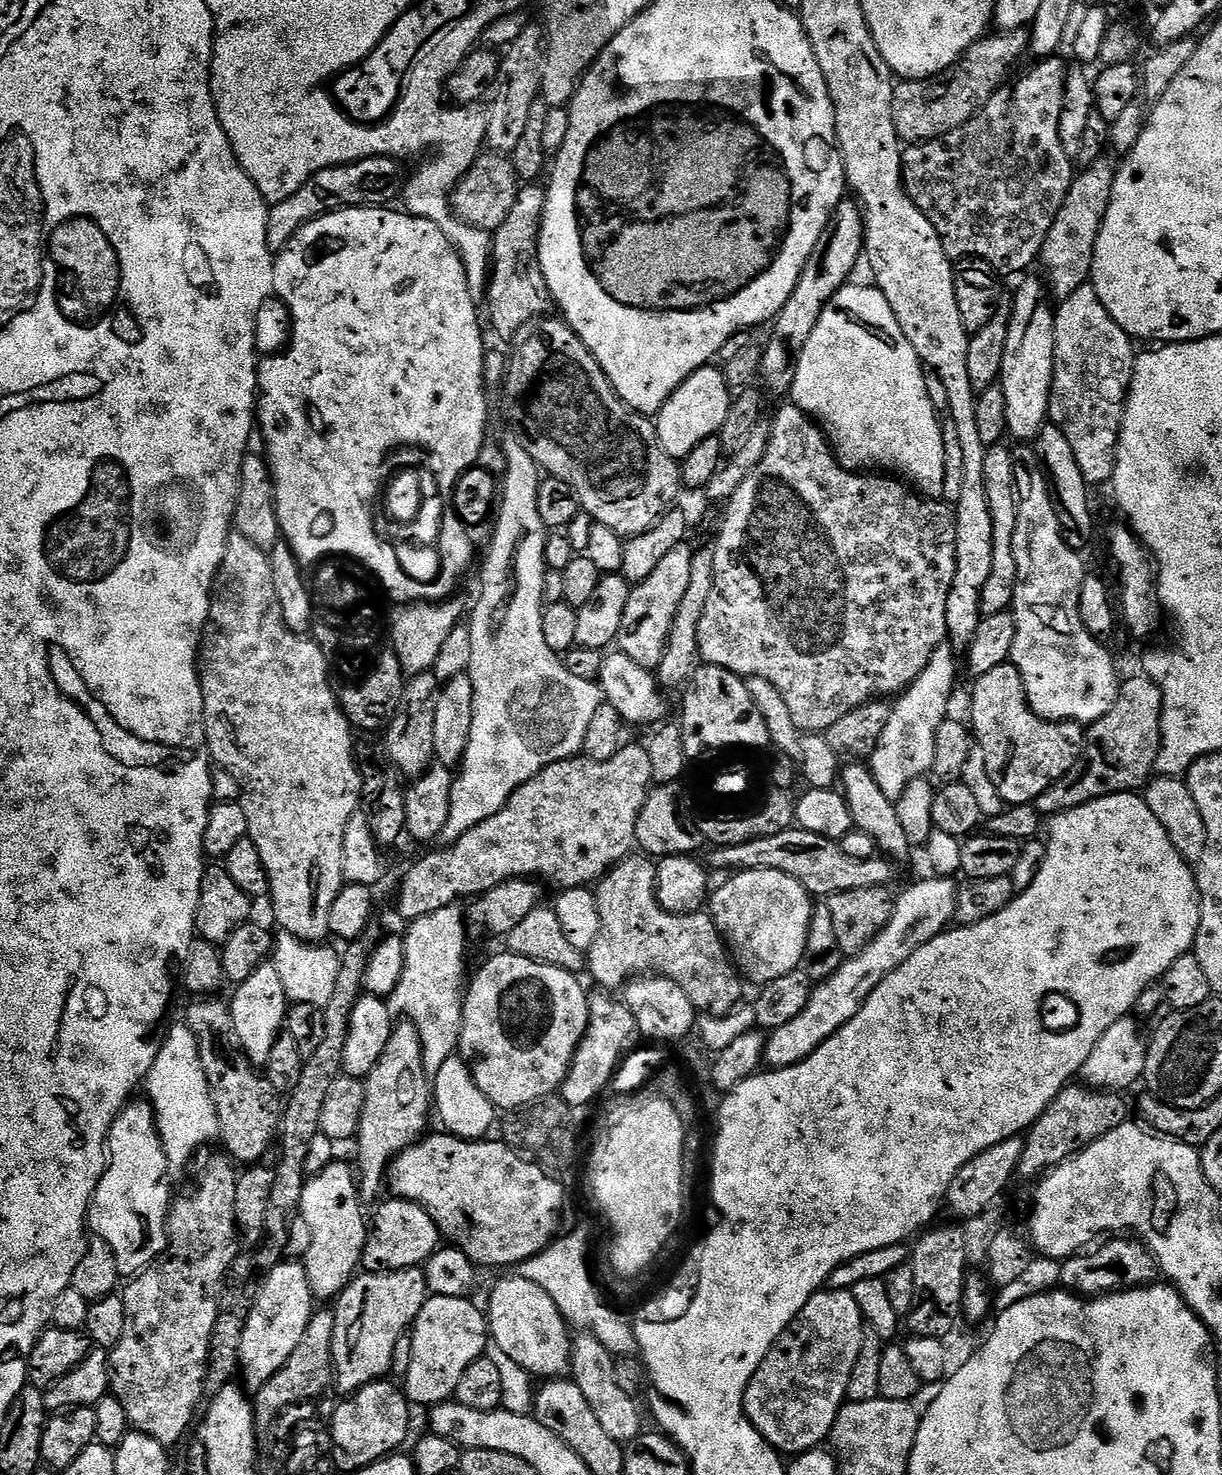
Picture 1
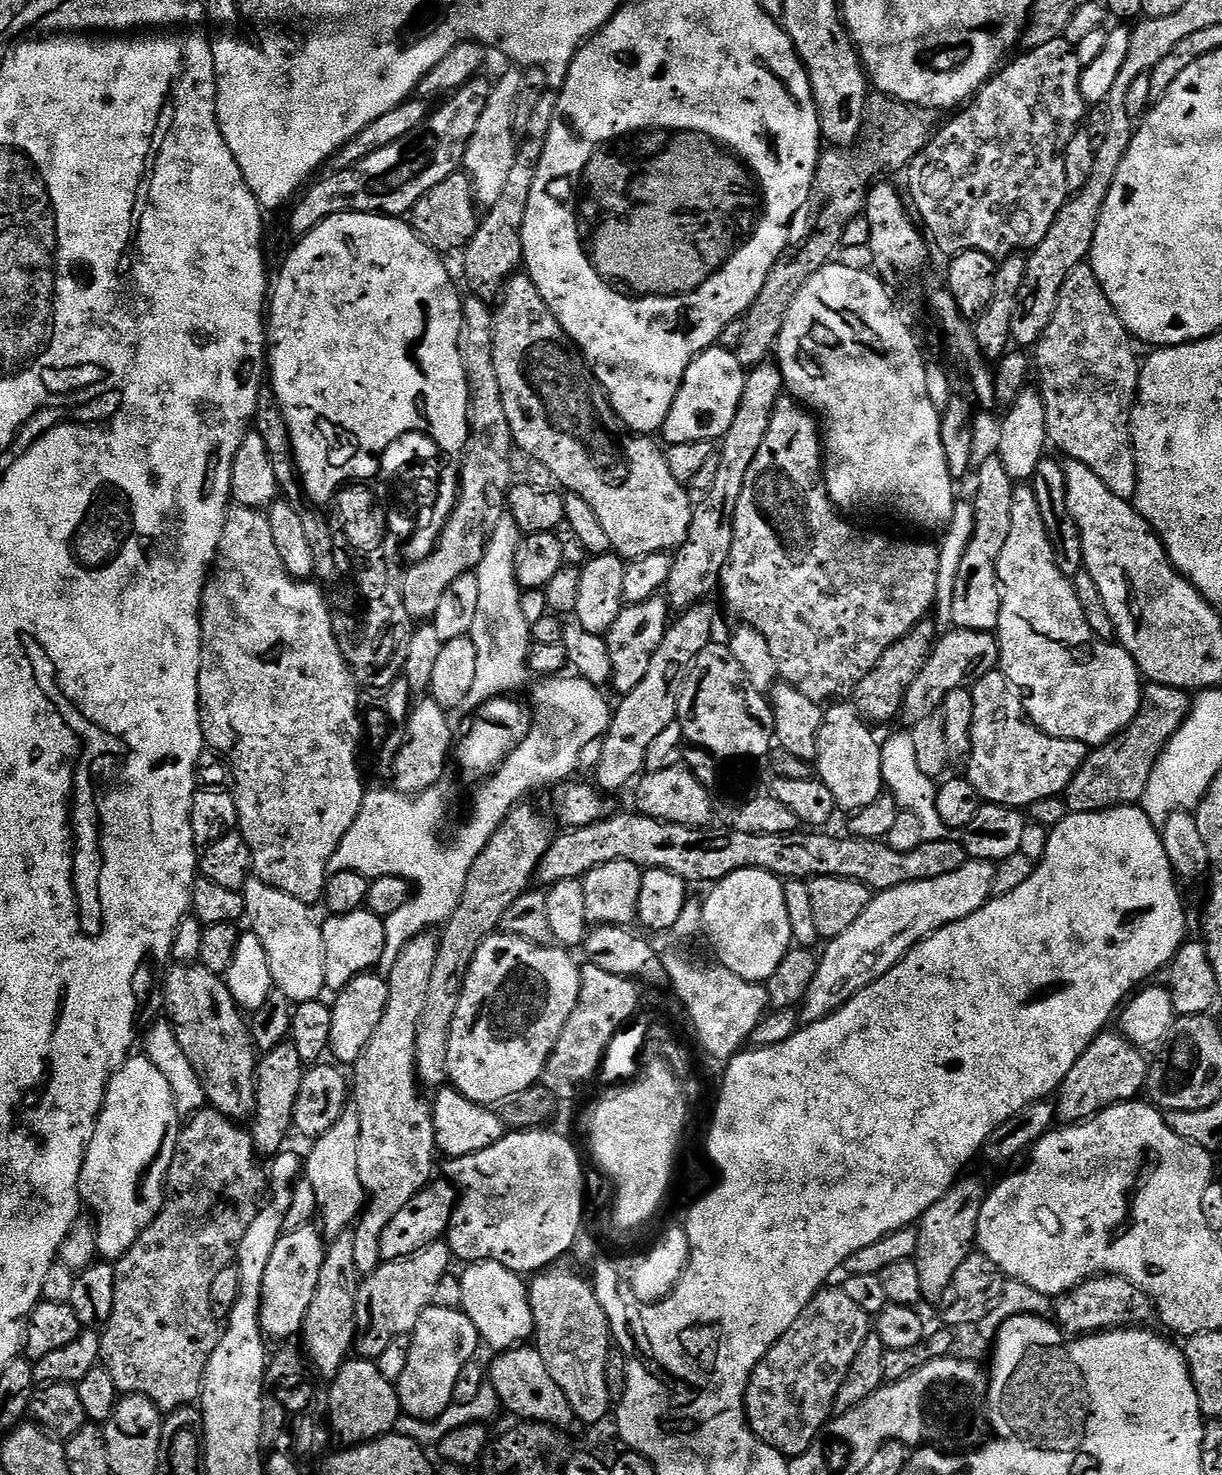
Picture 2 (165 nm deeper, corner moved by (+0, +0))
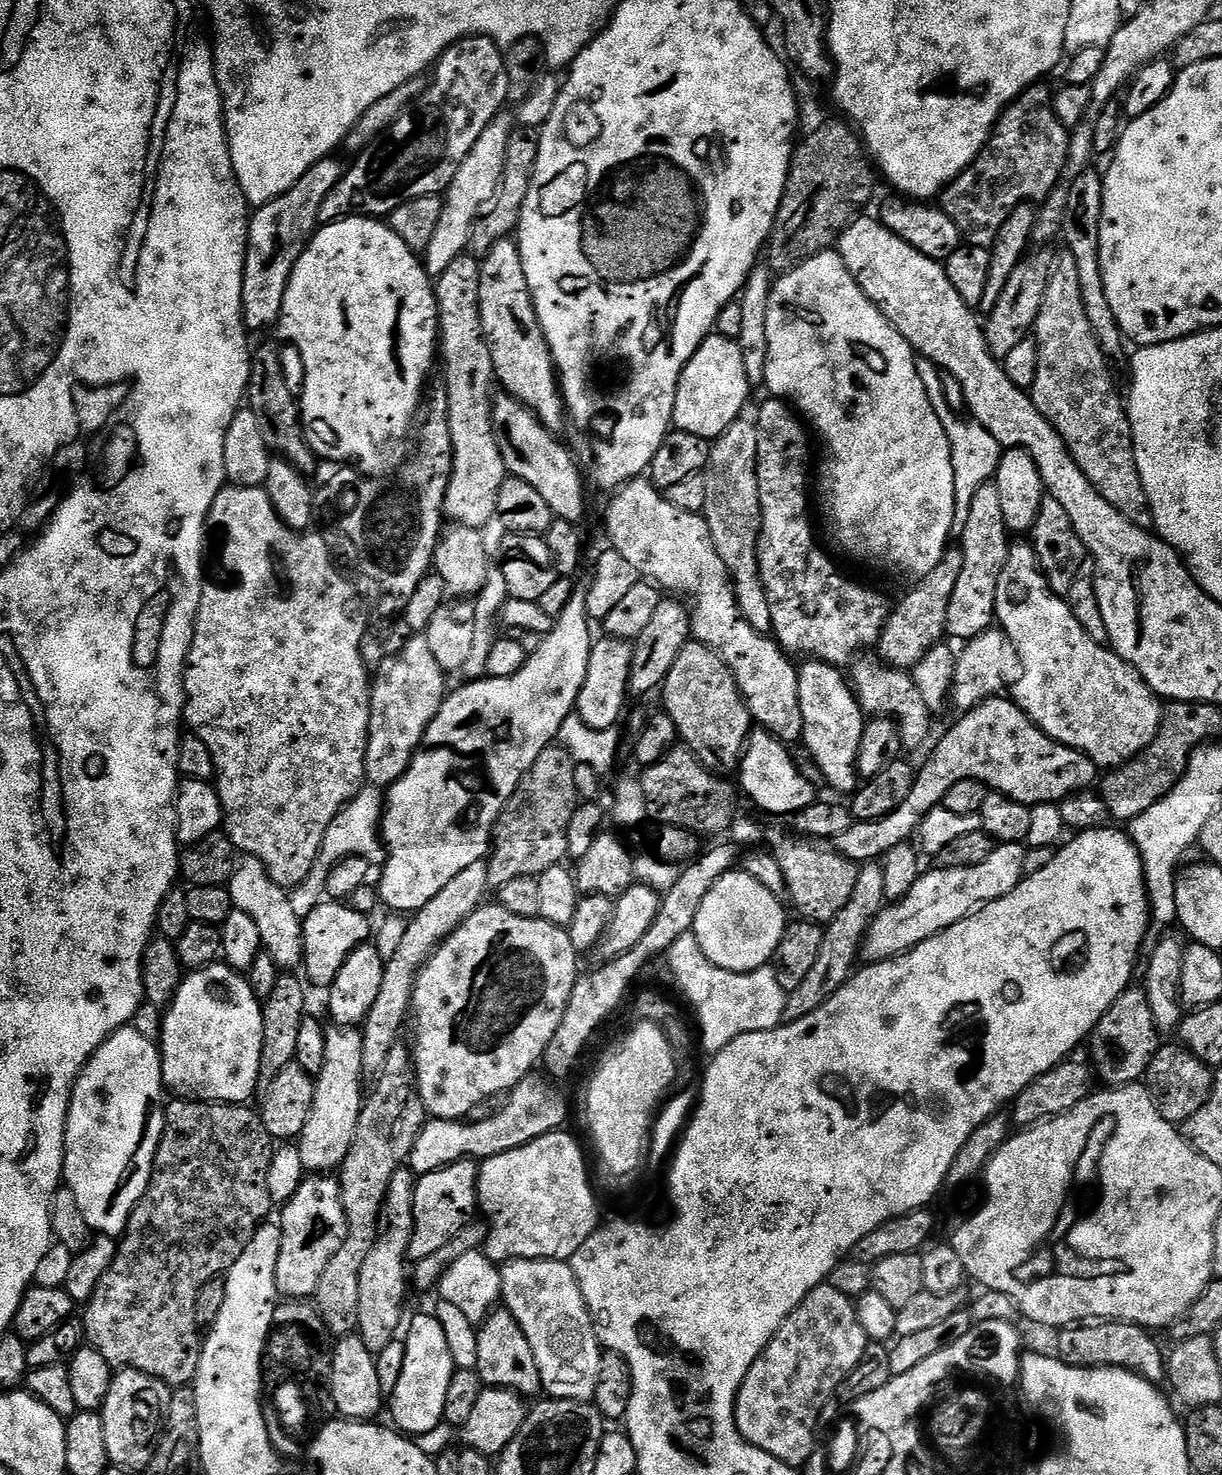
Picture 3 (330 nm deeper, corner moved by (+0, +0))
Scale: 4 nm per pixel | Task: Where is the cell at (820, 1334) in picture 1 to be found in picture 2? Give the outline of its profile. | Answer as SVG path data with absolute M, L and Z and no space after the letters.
M829 1287L816 1293L815 1298L802 1310L798 1322L770 1346L770 1350L758 1362L748 1380L748 1388L744 1391L744 1414L748 1417L748 1425L752 1433L766 1446L778 1450L785 1456L801 1456L812 1444L817 1443L819 1432L825 1431L826 1425L833 1415L834 1398L838 1394L838 1386L842 1386L842 1378L846 1378L846 1370L850 1370L850 1362L854 1362L854 1354L866 1342L870 1331L870 1318L839 1287Z

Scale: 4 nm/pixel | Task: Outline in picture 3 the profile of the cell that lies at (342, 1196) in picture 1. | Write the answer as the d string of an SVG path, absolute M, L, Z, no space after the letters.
M329 1027L324 1034L322 1070L315 1077L314 1106L310 1106L310 1118L306 1118L306 1126L298 1137L302 1166L309 1173L331 1173L350 1154L350 1142L354 1142L354 1130L358 1130L358 1118L366 1099L365 1093L360 1093L360 1079L364 1075L361 1029Z

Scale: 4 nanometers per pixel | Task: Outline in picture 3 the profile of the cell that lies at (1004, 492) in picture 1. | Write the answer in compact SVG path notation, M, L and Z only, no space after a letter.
M986 482L974 494L970 506L966 509L964 533L958 540L958 546L964 551L962 558L962 574L958 574L958 582L954 582L954 594L950 594L950 606L946 610L947 635L953 636L959 642L972 640L978 634L988 631L996 620L996 591L998 578L1002 574L1002 566L1008 557L1010 534L1002 518L1002 502L998 499L998 490L995 483Z

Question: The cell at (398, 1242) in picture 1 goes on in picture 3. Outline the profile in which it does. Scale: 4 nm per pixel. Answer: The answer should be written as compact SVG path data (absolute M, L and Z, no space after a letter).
M465 1158L447 1164L445 1168L439 1168L433 1172L427 1172L425 1176L419 1177L416 1181L414 1190L414 1206L412 1207L412 1237L408 1247L407 1259L415 1262L422 1258L430 1258L430 1254L435 1254L437 1250L442 1250L454 1234L458 1234L468 1224L473 1223L474 1217L478 1212L478 1201L476 1198L476 1174L478 1171L477 1161Z

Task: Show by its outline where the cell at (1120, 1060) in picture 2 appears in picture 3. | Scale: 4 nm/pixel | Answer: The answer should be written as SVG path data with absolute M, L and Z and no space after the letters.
M1143 987L1125 988L1124 993L1108 1007L1106 1014L1102 1014L1090 1037L1090 1063L1099 1083L1101 1080L1104 1086L1123 1086L1143 1081L1158 1047L1156 1036L1157 1027Z

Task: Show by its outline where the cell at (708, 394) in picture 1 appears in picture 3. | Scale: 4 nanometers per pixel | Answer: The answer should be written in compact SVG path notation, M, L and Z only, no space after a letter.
M710 334L686 362L674 398L673 425L686 434L698 434L709 442L721 436L735 420L741 419L748 400L750 381L744 373L744 355L733 337Z

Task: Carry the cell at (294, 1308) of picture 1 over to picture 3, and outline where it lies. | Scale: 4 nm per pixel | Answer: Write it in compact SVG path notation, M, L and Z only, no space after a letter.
M312 1174L303 1179L292 1200L283 1205L278 1219L280 1253L276 1263L276 1290L281 1297L304 1300L316 1295L319 1276L330 1258L338 1254L348 1233L344 1207L340 1201L340 1182L328 1174Z

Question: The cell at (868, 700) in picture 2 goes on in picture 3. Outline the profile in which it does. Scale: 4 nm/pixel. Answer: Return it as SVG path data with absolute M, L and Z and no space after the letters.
M950 546L945 550L942 562L930 570L930 574L919 577L916 584L900 600L900 605L893 607L880 635L878 645L879 659L889 669L911 670L931 648L945 639L946 610L950 606L950 594L954 594L954 582L958 582L958 574L962 574L962 558L964 551L959 546Z

